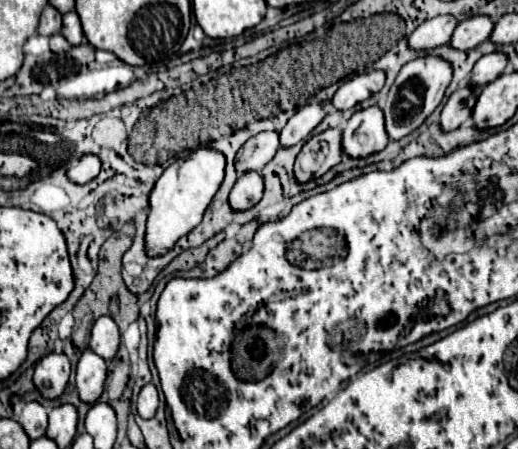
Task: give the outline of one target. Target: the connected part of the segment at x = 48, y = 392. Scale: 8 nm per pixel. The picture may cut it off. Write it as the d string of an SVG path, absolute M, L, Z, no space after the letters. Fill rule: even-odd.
M49 353L35 365L33 385L45 399L59 399L69 381L69 359L63 353Z

